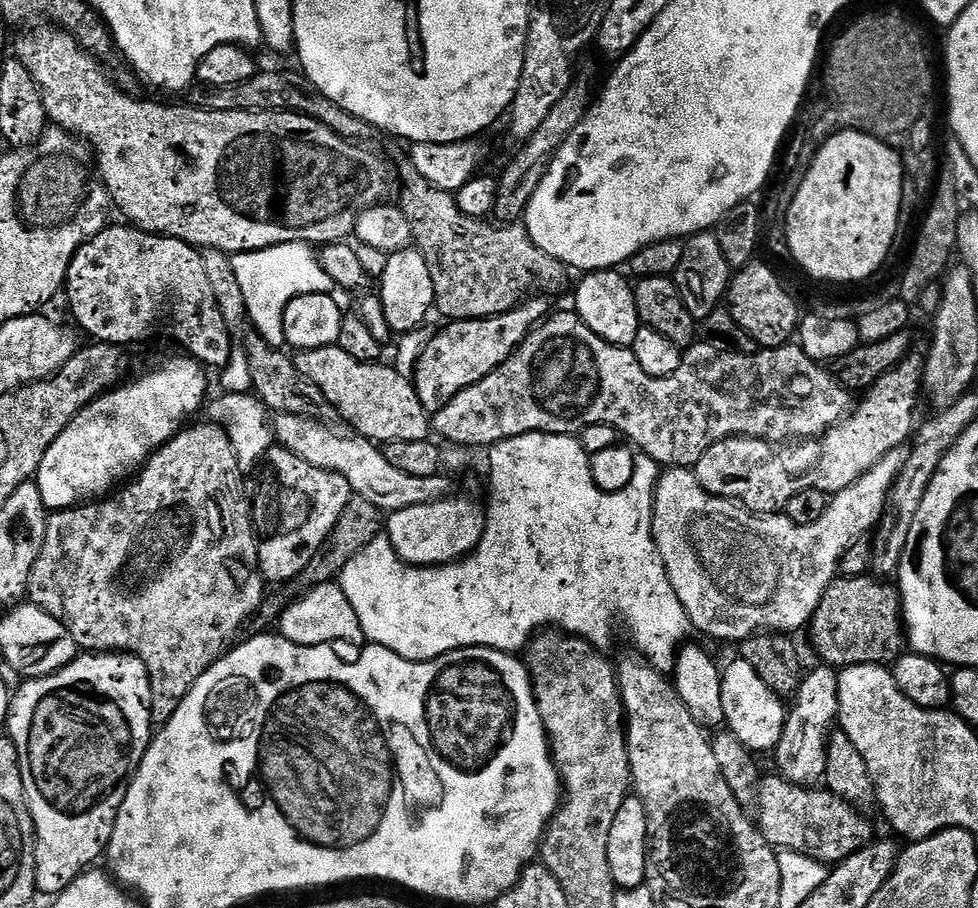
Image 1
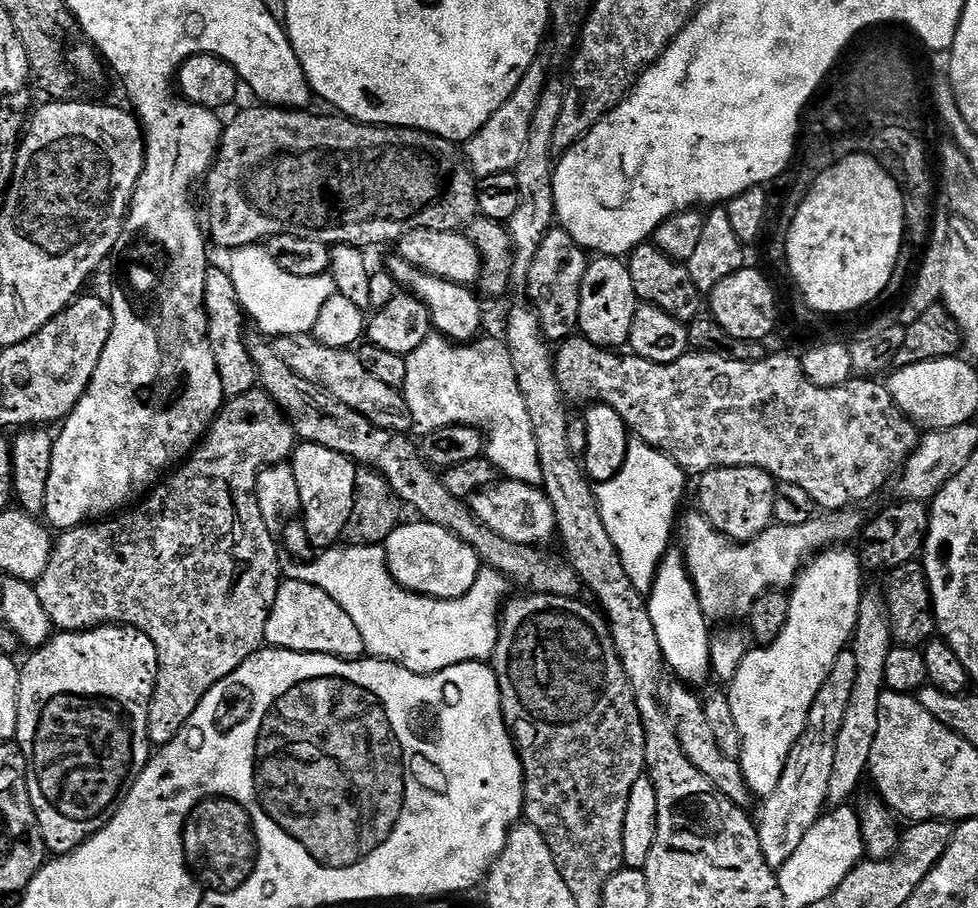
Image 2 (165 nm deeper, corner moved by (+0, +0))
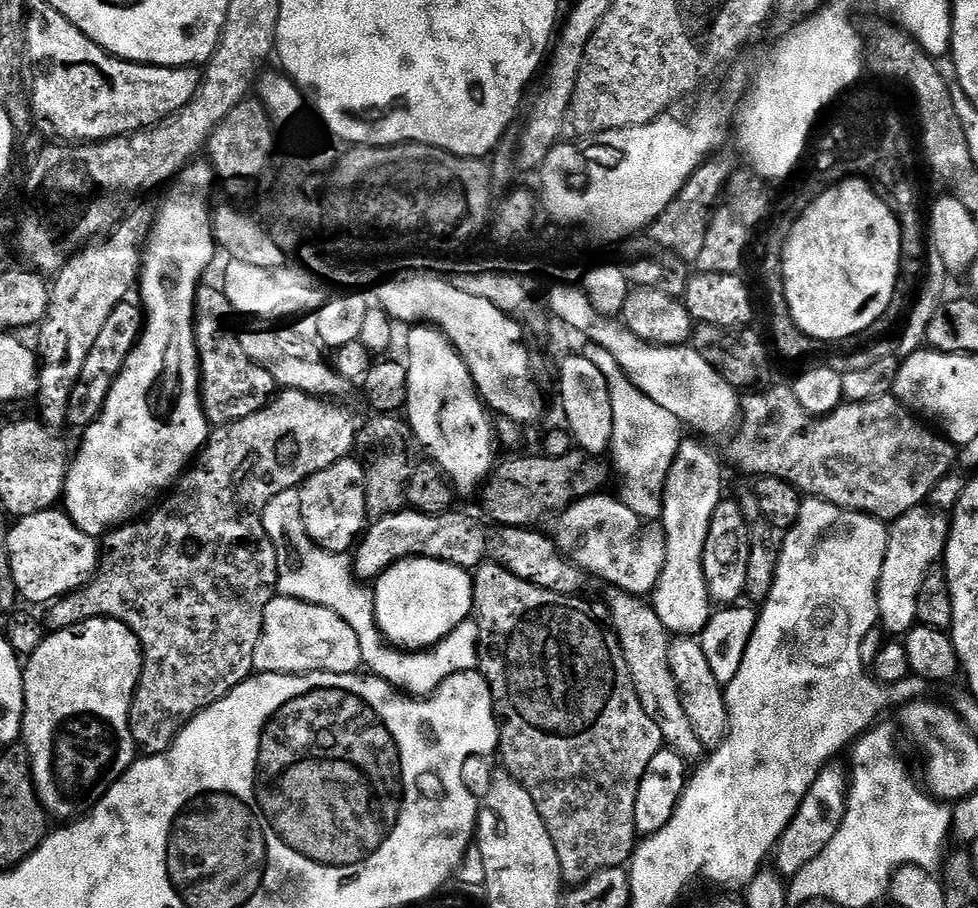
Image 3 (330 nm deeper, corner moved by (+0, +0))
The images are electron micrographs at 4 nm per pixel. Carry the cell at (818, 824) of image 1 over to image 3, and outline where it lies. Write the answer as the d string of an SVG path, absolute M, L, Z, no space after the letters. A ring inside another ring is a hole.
M609 587L607 591L608 612L612 615L610 628L622 646L622 654L628 663L630 678L634 682L642 706L655 720L658 730L662 730L662 738L667 747L677 752L686 762L696 759L699 761L706 750L702 742L698 742L698 734L694 734L690 718L686 718L686 706L680 696L680 687L670 670L669 630L662 624L662 619L658 618L653 605L645 597L635 596L621 588Z

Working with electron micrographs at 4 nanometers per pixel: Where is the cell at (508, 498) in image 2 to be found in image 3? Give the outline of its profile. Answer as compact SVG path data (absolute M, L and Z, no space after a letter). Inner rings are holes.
M597 494L575 500L569 508L564 509L555 517L556 532L554 531L554 539L556 545L585 574L589 574L591 577L592 575L601 576L606 582L605 585L621 588L635 596L647 597L654 592L666 562L664 532L659 523L649 522L641 518L634 510L630 510L630 506L626 506L615 495L604 495Z

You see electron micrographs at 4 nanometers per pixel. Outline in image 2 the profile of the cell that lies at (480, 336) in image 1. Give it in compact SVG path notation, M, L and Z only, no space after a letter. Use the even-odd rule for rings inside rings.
M553 226L548 231L542 246L538 248L538 254L534 256L526 281L529 296L527 299L540 315L545 340L563 342L577 335L580 327L582 278L586 278L589 263L589 253L578 242L574 242L574 238L570 238L564 228Z

